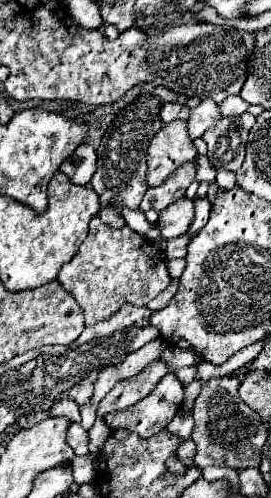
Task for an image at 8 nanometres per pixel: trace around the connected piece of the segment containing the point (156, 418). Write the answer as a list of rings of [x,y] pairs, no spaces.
[[[165,374],[157,386],[137,404],[115,410],[105,416],[105,424],[113,430],[125,428],[135,430],[141,438],[149,438],[167,428],[167,424],[179,412],[177,406],[183,402],[183,384],[177,380],[175,374]]]

